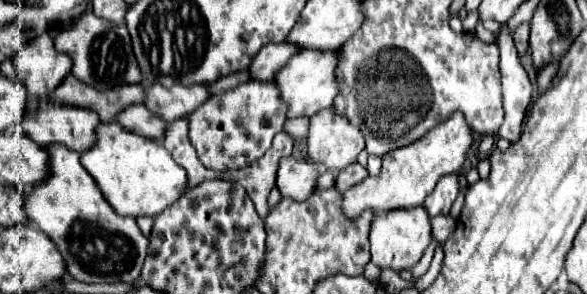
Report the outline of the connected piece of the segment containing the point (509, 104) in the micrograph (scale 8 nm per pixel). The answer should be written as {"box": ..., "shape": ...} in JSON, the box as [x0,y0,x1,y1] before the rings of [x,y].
{"box":[498,24,532,142],"shape":[[[506,24],[500,28],[498,48],[500,48],[500,70],[502,70],[502,96],[504,96],[504,124],[498,132],[500,138],[516,142],[520,138],[522,122],[526,116],[526,108],[532,100],[532,84],[528,80],[526,70],[520,64],[518,52],[514,48],[512,36],[508,34]]]}

